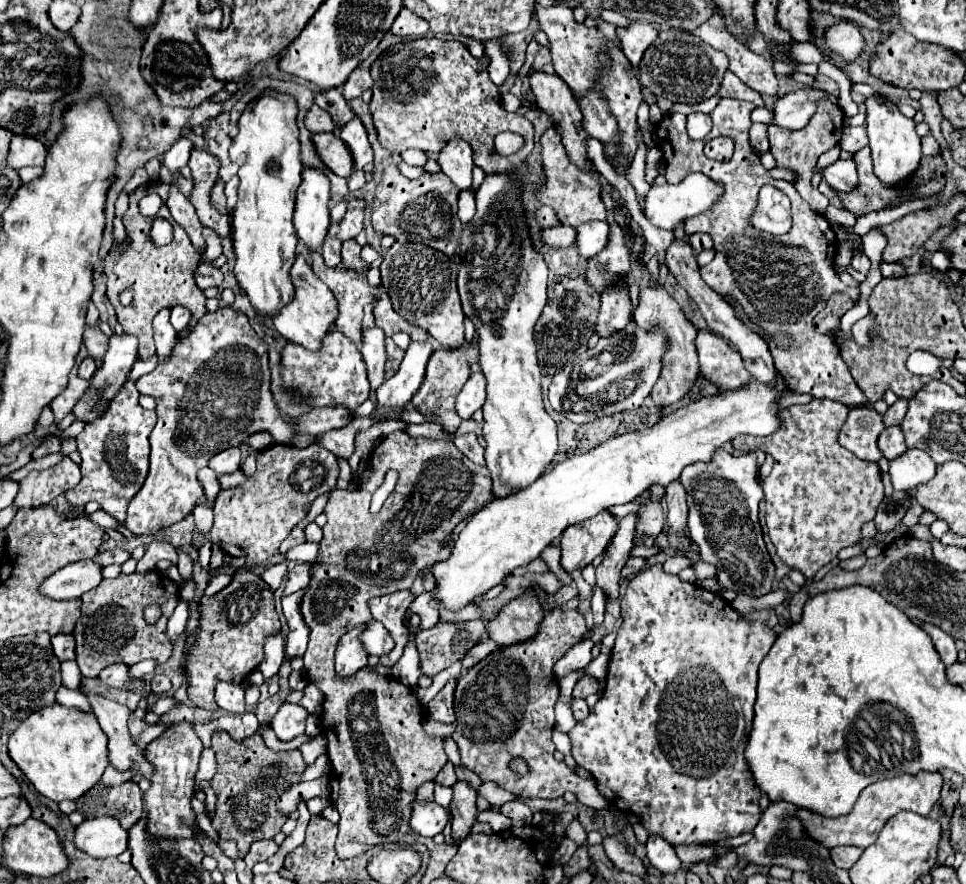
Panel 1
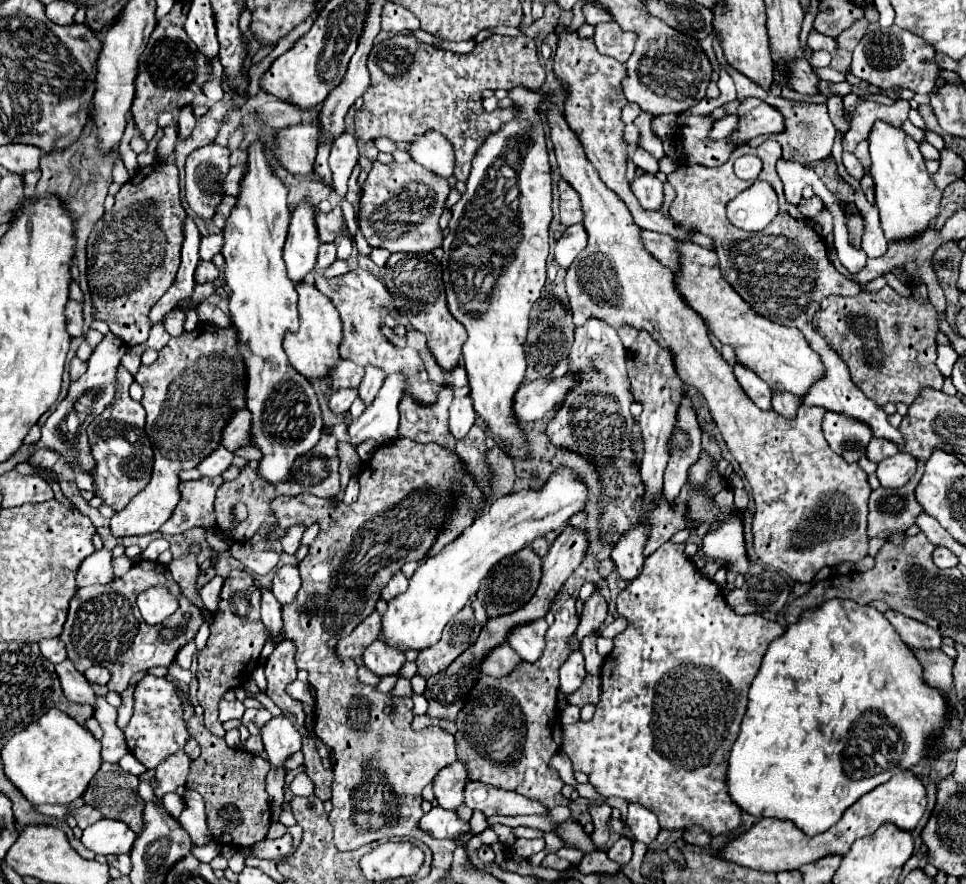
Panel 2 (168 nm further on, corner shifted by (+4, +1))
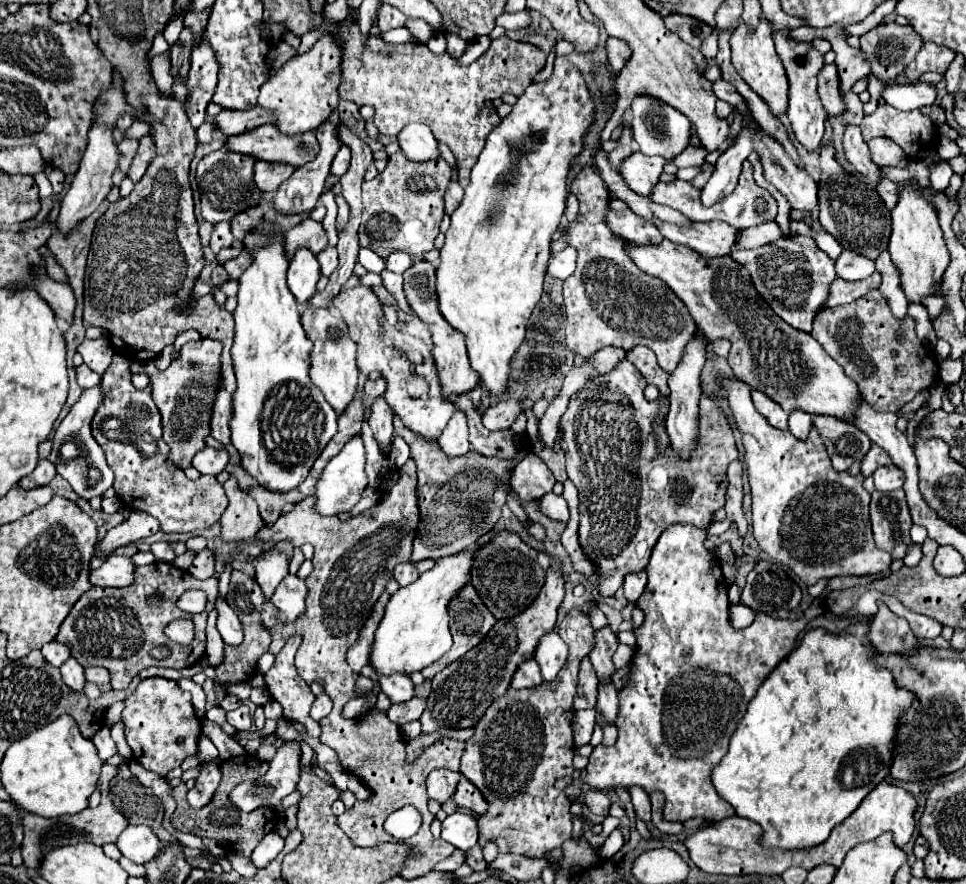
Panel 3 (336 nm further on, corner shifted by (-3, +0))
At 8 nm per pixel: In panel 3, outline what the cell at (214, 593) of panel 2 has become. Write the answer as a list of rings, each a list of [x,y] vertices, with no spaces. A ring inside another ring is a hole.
[[[216,599],[218,609],[218,631],[226,645],[240,645],[242,643],[242,625],[238,621],[238,615],[226,605],[224,599]]]

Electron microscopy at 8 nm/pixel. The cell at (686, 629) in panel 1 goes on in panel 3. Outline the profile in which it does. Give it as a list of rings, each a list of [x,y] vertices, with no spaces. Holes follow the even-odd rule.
[[[674,523],[670,527],[666,527],[662,531],[662,535],[658,537],[656,541],[656,547],[652,549],[652,555],[650,555],[650,563],[646,567],[646,573],[648,573],[648,585],[646,585],[646,591],[644,595],[640,597],[640,603],[636,603],[636,607],[640,607],[646,615],[646,621],[634,631],[636,635],[636,653],[634,653],[634,669],[632,669],[632,677],[630,677],[630,685],[618,695],[620,697],[620,713],[618,713],[618,741],[616,745],[612,747],[604,747],[604,745],[598,745],[594,747],[594,753],[590,755],[590,763],[586,767],[585,776],[581,775],[579,778],[574,779],[572,783],[564,790],[564,794],[567,798],[574,802],[580,795],[581,786],[588,784],[594,789],[616,789],[616,787],[622,787],[622,789],[630,789],[632,785],[640,785],[642,789],[646,789],[646,793],[652,793],[654,789],[660,789],[664,795],[666,795],[666,807],[664,807],[664,819],[666,821],[686,821],[690,817],[702,817],[702,819],[708,819],[708,821],[720,821],[720,819],[726,819],[726,817],[732,817],[734,811],[732,811],[732,805],[728,805],[724,799],[720,799],[720,795],[716,793],[712,781],[710,781],[710,771],[712,767],[728,753],[728,743],[730,743],[730,737],[732,733],[736,731],[736,725],[738,721],[744,717],[746,713],[746,707],[748,703],[752,701],[752,697],[756,695],[760,683],[766,679],[766,675],[796,647],[796,639],[798,635],[804,631],[804,627],[810,623],[810,619],[818,617],[824,613],[824,605],[822,601],[816,603],[816,605],[810,605],[806,609],[806,613],[800,617],[800,619],[774,619],[774,617],[768,617],[764,613],[758,613],[754,623],[742,631],[736,631],[732,625],[730,625],[730,617],[728,617],[728,609],[730,609],[730,603],[728,603],[728,597],[726,597],[726,579],[722,575],[722,567],[718,563],[718,559],[712,555],[712,551],[708,551],[704,547],[704,541],[706,541],[706,531],[704,529],[696,529],[692,525],[686,525],[686,523]]]

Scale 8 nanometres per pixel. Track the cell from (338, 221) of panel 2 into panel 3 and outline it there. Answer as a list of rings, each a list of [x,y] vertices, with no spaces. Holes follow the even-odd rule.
[[[304,219],[302,223],[284,233],[284,251],[288,261],[292,261],[294,253],[304,247],[310,249],[314,255],[318,255],[326,247],[326,233],[322,229],[322,223]]]

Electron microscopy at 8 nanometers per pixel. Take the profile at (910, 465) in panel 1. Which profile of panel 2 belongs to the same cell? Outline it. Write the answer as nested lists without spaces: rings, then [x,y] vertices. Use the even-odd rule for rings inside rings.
[[[895,454],[879,462],[877,478],[883,488],[899,488],[905,486],[917,472],[917,460],[911,454]]]

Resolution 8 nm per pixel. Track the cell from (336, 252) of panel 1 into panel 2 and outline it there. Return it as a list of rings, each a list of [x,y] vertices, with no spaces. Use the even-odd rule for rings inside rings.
[[[321,244],[319,246],[319,256],[317,256],[317,270],[329,268],[337,260],[335,256],[335,246],[333,244]]]

